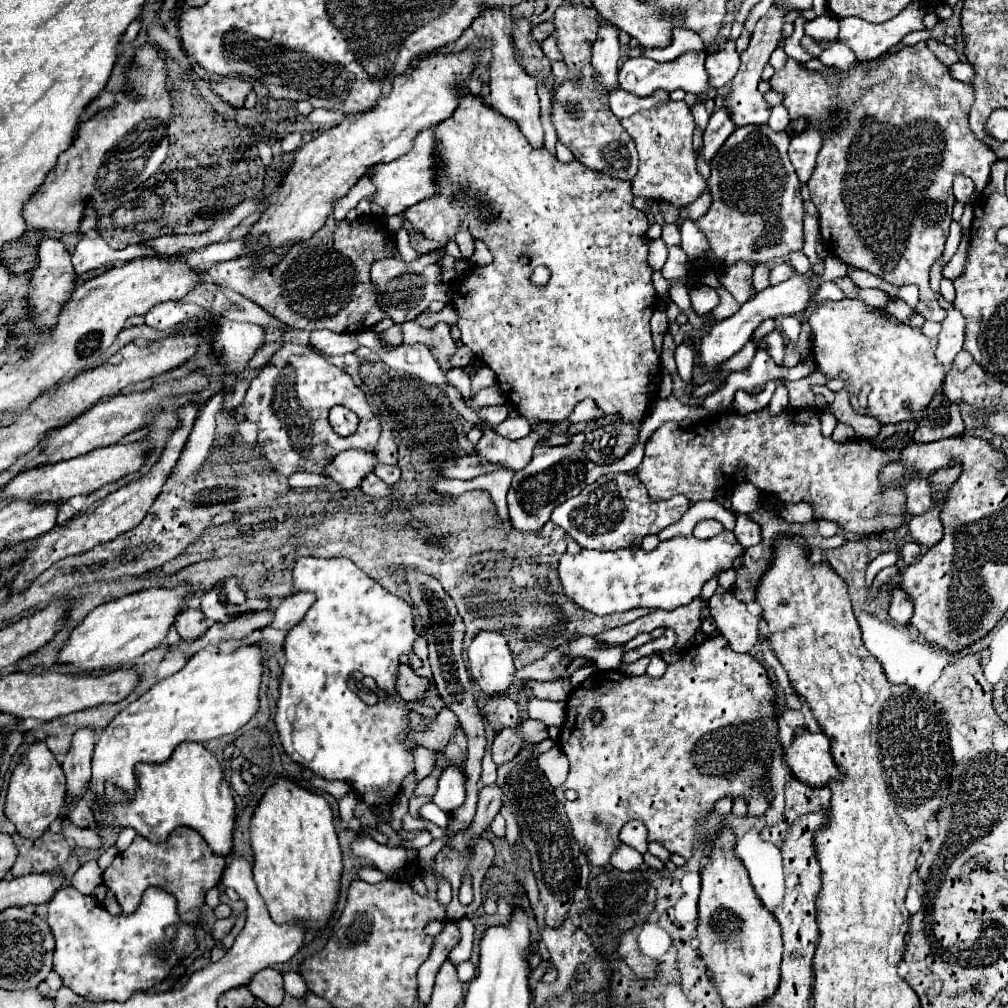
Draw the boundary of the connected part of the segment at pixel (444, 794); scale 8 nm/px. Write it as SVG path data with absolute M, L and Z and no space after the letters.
M447 767L439 779L439 789L433 803L445 813L455 811L465 801L465 775L461 767Z

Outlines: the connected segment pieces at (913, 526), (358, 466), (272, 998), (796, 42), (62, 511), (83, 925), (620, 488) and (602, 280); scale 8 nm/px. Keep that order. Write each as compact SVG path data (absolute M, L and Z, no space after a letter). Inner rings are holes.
M938 505L929 509L927 513L923 513L923 515L914 516L909 521L911 537L917 539L921 545L927 545L927 547L937 545L943 537L943 527L941 527L941 521L939 521L939 513L941 513L941 509Z
M349 449L339 453L331 467L327 467L325 477L331 477L335 483L339 483L343 489L357 489L361 481L373 473L377 465L377 459L369 451L361 449Z
M263 969L249 983L249 991L257 999L265 1001L269 1007L279 1007L283 1001L283 995L285 995L283 975L279 971L273 971L273 969Z
M799 14L798 17L794 21L794 31L793 35L785 41L785 53L791 57L791 59L795 59L795 61L799 61L799 63L807 63L807 61L811 61L813 59L813 55L809 55L805 49L801 46L801 38L804 35L801 35L803 30L804 23L806 19Z
M63 503L58 509L57 524L60 526L66 525L76 514L77 512L69 503Z
M63 887L59 889L53 899L49 901L49 927L55 935L57 947L53 953L53 971L57 971L67 987L71 987L77 995L87 997L97 1003L105 1001L127 1001L135 991L147 991L153 989L157 983L161 983L177 963L183 963L191 957L191 953L197 949L197 933L203 921L191 927L191 923L183 923L179 919L177 911L177 899L165 891L163 887L147 887L141 899L141 905L131 915L111 915L105 907L101 907L93 897L79 893L75 887ZM177 927L177 935L167 943L165 929Z
M615 473L603 475L603 479L597 479L593 485L589 485L585 499L575 497L559 505L553 511L551 521L563 527L567 535L573 537L585 549L617 551L631 545L639 547L647 535L659 533L665 527L679 521L683 513L689 509L689 505L691 503L687 503L683 495L675 495L675 499L667 499L661 503L651 503L643 483L637 481L637 475Z
M463 95L457 111L453 113L451 119L443 121L441 125L435 127L435 137L437 137L437 147L439 147L439 187L441 193L437 197L425 199L421 203L417 203L415 207L409 207L403 215L405 219L419 231L423 233L427 239L439 241L441 245L445 245L445 241L451 241L459 231L469 231L473 237L483 239L483 243L487 243L489 251L495 255L495 261L491 265L485 267L475 267L473 275L475 281L471 285L469 293L453 293L453 305L459 311L459 329L461 329L461 341L475 351L475 357L485 363L487 367L491 367L497 373L497 381L499 387L503 391L503 395L509 399L509 403L517 409L517 413L521 417L525 417L531 425L531 429L535 429L539 423L549 423L551 431L537 441L537 445L543 447L559 447L559 445L569 445L571 443L571 435L569 435L569 415L573 413L575 405L587 397L591 397L597 407L605 413L605 415L619 415L619 421L613 423L615 427L615 447L611 453L603 453L603 451L595 451L589 443L583 443L583 451L587 455L587 459L591 459L593 463L601 465L601 463L613 463L623 459L637 443L639 437L639 429L641 423L649 411L649 405L653 401L653 397L657 395L657 387L659 387L659 377L661 377L661 361L659 355L653 347L653 339L651 339L651 329L649 329L649 319L653 315L655 309L655 287L651 283L651 273L653 269L647 265L647 251L649 251L649 239L645 237L645 231L649 227L647 217L643 211L633 207L633 191L631 191L631 181L623 181L623 179L611 179L611 175L599 175L597 171L591 171L589 167L583 167L579 161L573 163L561 163L557 161L545 147L543 149L533 149L525 135L519 131L519 127L515 127L515 123L511 123L511 119L503 117L501 113L497 113L493 107L483 105L477 97L471 95ZM527 255L531 259L529 265L519 263L519 259ZM537 265L545 265L551 269L551 279L545 287L537 287L529 281L533 269Z

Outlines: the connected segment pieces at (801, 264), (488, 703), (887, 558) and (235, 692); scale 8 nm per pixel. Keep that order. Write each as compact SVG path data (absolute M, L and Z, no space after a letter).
M801 251L791 253L791 255L789 255L789 259L791 259L791 265L793 265L793 269L795 269L797 273L803 273L803 271L811 269L809 259L807 259L807 257L805 257L805 253L801 253Z
M501 695L501 697L487 697L487 699L481 699L481 711L485 713L485 719L489 723L489 727L493 731L497 729L505 729L505 727L519 727L519 711L517 711L517 705Z
M887 551L887 553L881 553L877 555L871 563L869 563L869 569L867 569L867 583L873 583L875 575L885 569L885 567L891 567L899 561L899 553L897 551Z
M227 641L221 645L209 645L197 651L187 665L175 675L153 685L145 695L137 701L129 703L101 733L93 751L93 777L89 785L89 793L97 795L97 801L105 799L103 785L105 781L115 783L119 789L133 793L135 791L135 765L137 763L165 763L175 747L185 741L209 741L227 733L235 733L241 729L259 709L259 687L263 679L263 651L259 643Z

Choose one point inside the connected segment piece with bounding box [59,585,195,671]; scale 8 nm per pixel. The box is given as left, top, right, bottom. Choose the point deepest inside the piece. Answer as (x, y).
(122, 630)

